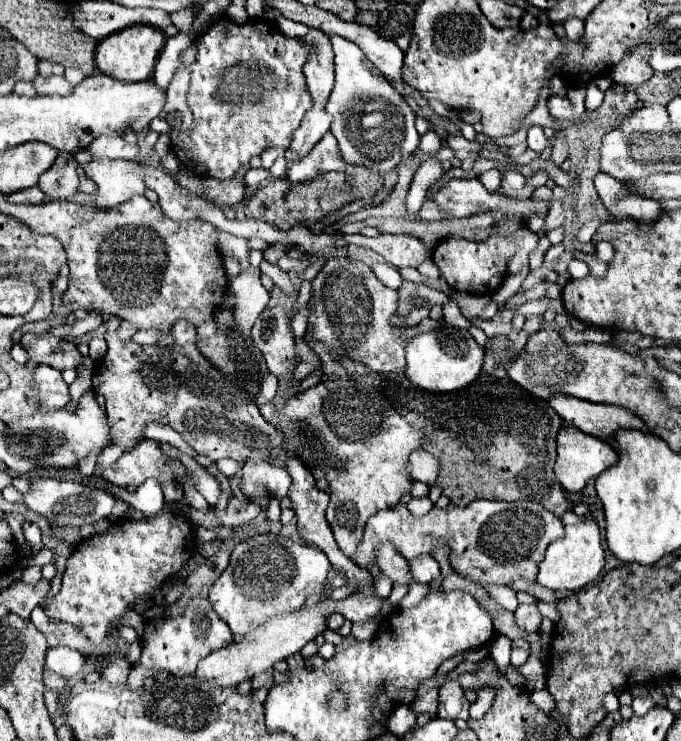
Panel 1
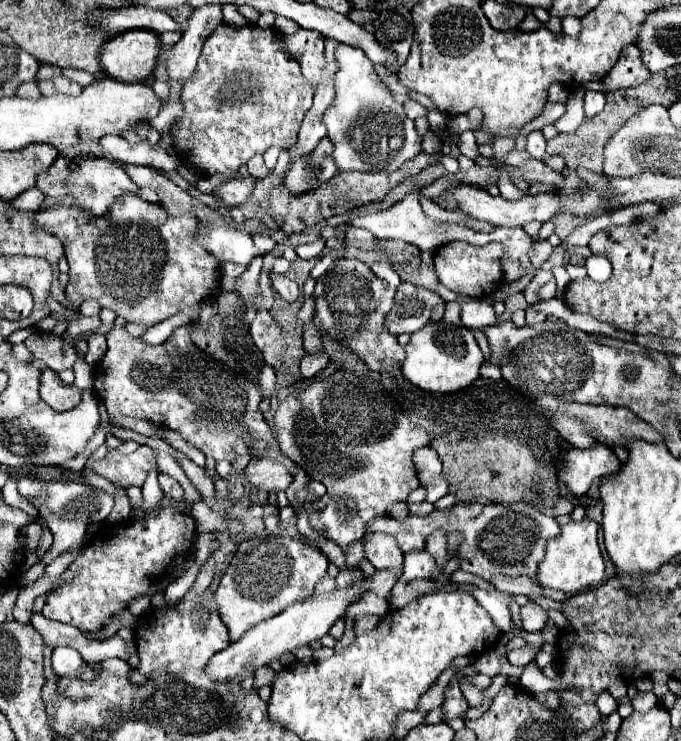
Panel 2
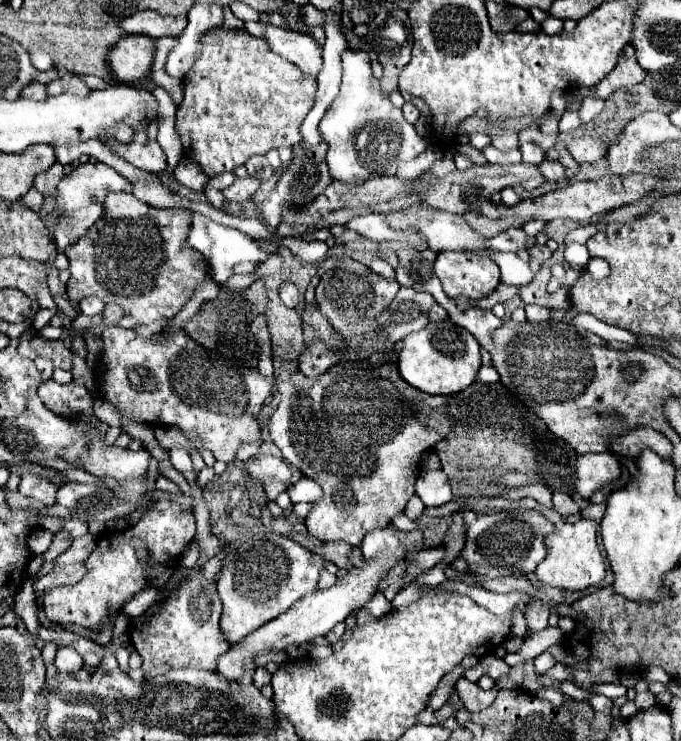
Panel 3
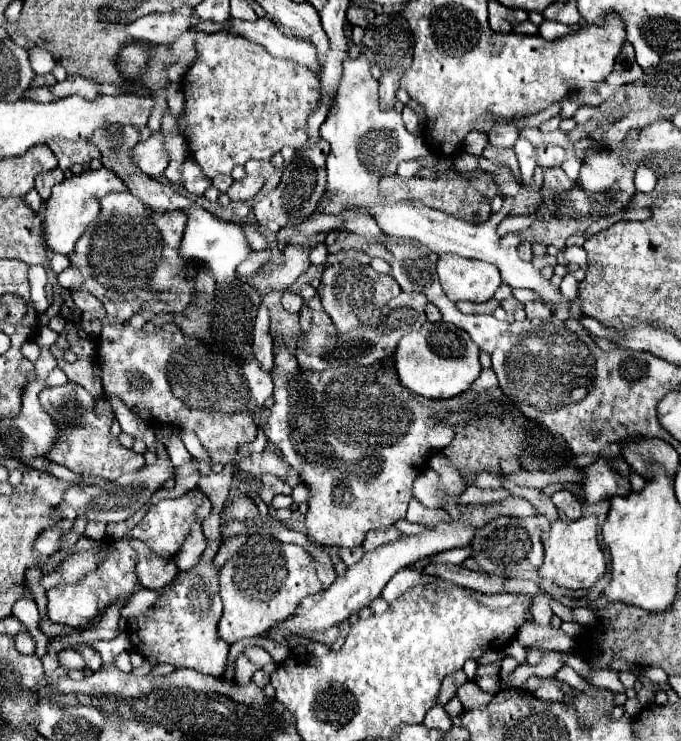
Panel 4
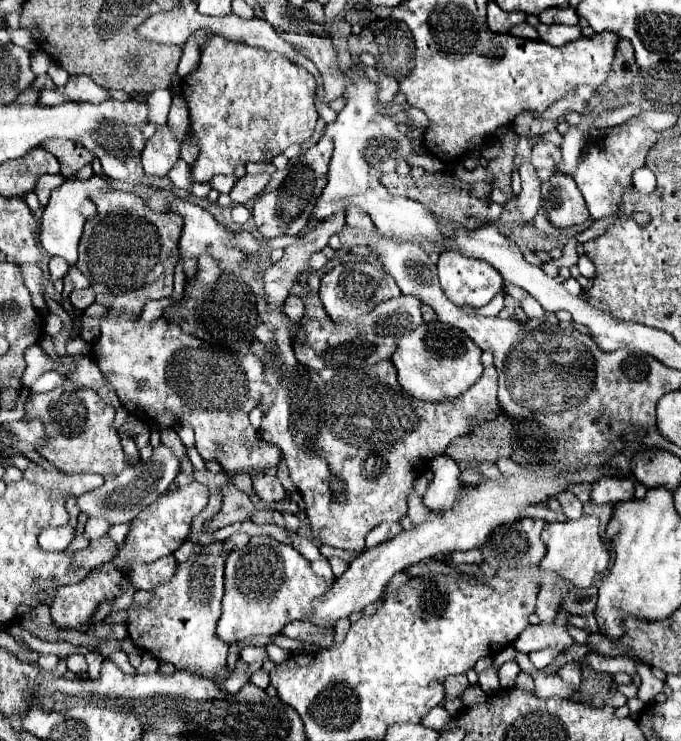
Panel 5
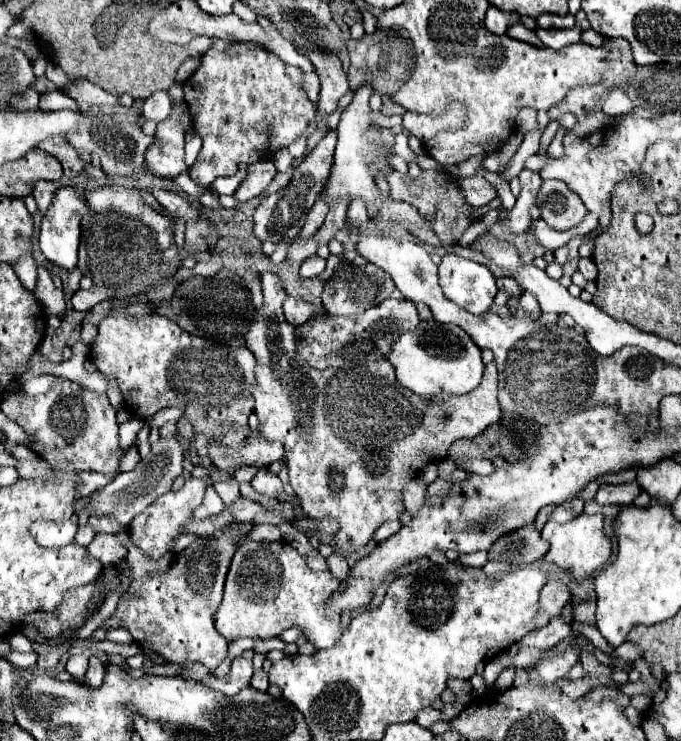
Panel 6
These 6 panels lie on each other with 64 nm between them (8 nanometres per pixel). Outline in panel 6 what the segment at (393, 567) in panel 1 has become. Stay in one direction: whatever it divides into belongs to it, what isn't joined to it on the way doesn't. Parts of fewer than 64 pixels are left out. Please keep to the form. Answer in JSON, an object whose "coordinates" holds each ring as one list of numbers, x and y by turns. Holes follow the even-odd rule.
{"coordinates":[[394,520,394,522,386,522,386,524,382,524,378,530,376,530,376,540,374,542,382,542,382,540,386,540,388,536,392,536,394,532,398,532,400,530,400,520]]}

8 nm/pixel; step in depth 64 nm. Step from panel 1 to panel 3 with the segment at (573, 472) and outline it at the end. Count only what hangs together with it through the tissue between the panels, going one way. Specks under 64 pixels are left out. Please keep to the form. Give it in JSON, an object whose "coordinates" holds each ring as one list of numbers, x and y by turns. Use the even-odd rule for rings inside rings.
{"coordinates":[[610,452,582,454,576,458,576,490,590,500,606,484,616,484,620,478,618,458]]}

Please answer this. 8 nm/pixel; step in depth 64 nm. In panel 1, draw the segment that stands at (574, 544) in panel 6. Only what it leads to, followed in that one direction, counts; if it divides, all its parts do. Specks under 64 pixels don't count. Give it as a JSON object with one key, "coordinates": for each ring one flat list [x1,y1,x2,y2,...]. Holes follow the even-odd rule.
{"coordinates":[[586,518,574,526,566,526,566,534,560,540,554,540,548,550,546,558,540,564,538,584,550,590,564,590,576,592,582,590,586,584,596,582,604,570,604,550,600,546,600,530,594,518]]}

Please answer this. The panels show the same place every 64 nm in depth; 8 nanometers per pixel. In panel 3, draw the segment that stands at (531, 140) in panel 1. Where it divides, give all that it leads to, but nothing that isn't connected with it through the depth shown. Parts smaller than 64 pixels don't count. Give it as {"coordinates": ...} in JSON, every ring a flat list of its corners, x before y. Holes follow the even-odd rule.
{"coordinates":[[532,142,520,144,520,152,522,152,522,164,526,166,538,166,544,160,544,150]]}

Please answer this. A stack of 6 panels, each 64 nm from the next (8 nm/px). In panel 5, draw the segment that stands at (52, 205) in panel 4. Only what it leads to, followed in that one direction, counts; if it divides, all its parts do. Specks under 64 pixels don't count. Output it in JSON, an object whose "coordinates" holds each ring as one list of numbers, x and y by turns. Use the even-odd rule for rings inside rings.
{"coordinates":[[92,176,88,180,66,180,60,188,56,188,50,196,50,202,42,214,40,220,40,246,50,256,60,256,68,262,68,266,76,264,78,258,78,240,82,236,84,222,96,214,96,206,92,202,92,196,98,192,106,192,110,188,110,182,102,176]]}

